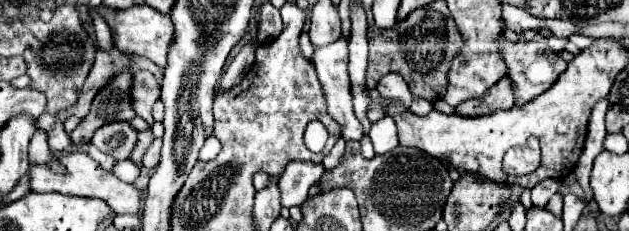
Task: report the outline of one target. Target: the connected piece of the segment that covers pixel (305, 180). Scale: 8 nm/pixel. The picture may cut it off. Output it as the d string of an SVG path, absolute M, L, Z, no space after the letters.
M291 161L279 175L281 205L287 209L293 205L303 205L309 197L309 187L315 185L323 173L325 167L321 163Z

